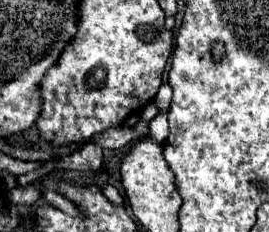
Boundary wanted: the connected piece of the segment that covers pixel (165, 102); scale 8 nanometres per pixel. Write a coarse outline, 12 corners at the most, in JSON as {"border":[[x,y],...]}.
{"border":[[162,83],[152,103],[158,111],[168,111],[172,89]]}

